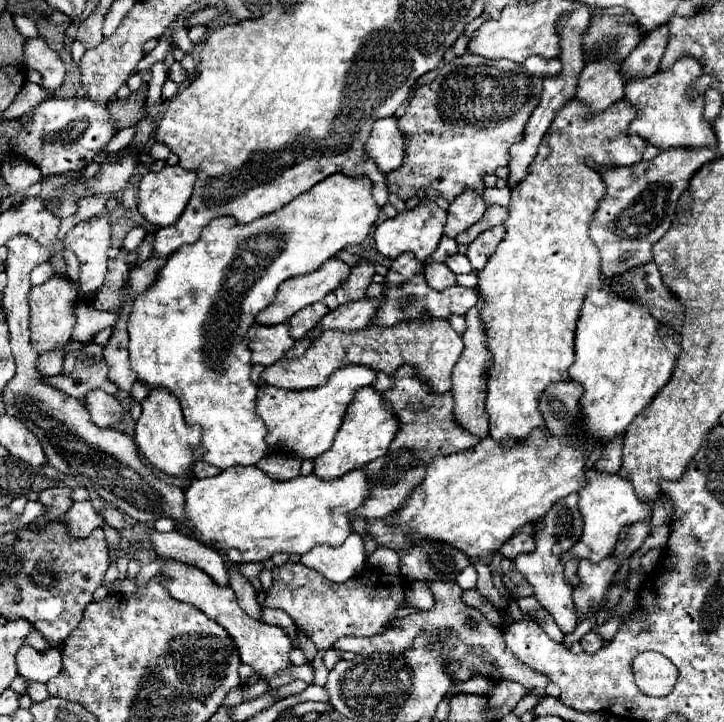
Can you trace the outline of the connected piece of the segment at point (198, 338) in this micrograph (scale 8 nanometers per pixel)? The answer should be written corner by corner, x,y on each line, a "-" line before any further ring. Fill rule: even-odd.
332,174
280,210
248,224
238,224
232,216
216,218
202,230
196,242
180,246
158,270
154,284
136,296
128,318
132,370
150,388
168,388
180,400
186,424
202,428
200,460
224,470
232,464
256,464
274,452
266,442
268,428
256,414
258,386
250,378
252,364
246,332
256,314
276,298
278,286
284,280
318,270
342,248
358,244
368,236
380,210
370,188
372,182
368,178

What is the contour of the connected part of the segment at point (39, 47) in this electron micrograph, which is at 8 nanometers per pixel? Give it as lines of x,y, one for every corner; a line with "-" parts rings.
36,36
28,38
24,44
24,64
42,74
42,88
56,90
64,80
64,64
56,52
48,48
48,44

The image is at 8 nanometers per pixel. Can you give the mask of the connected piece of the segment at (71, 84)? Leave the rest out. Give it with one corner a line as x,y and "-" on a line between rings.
69,73
65,76
63,84
56,90
55,97
57,98
71,98
74,97
81,86
80,74

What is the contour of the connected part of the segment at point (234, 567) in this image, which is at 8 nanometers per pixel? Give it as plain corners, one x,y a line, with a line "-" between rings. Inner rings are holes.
224,560
226,562
226,568
228,568
228,586
232,586
232,590
236,592
236,598
240,602
240,606
244,608
244,612
252,618
258,618
260,620
260,610
262,606
256,602
256,592
250,584
250,580
240,572
240,564
232,562
232,560

